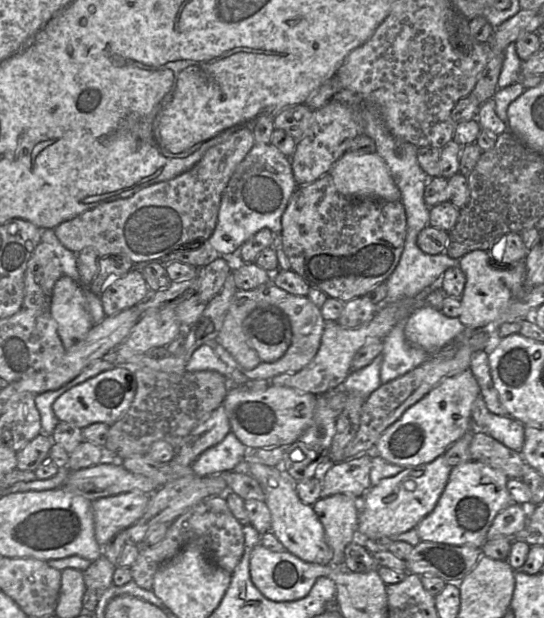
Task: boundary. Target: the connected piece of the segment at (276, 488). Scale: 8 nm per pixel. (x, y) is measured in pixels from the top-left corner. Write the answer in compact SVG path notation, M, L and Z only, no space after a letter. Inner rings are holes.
M244 461L241 471L254 476L262 486L265 503L271 513L271 532L283 544L285 550L308 563L331 564L334 553L325 540L323 526L313 506L300 500L294 482L275 466L267 466L257 461Z

